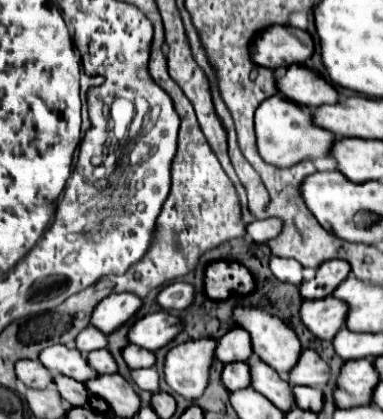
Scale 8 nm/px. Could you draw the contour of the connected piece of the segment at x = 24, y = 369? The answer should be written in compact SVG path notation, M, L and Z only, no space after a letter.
M20 359L16 361L16 377L32 389L46 389L48 385L52 385L52 375L48 369L44 369L44 365L40 365L40 361L32 361L32 359Z

